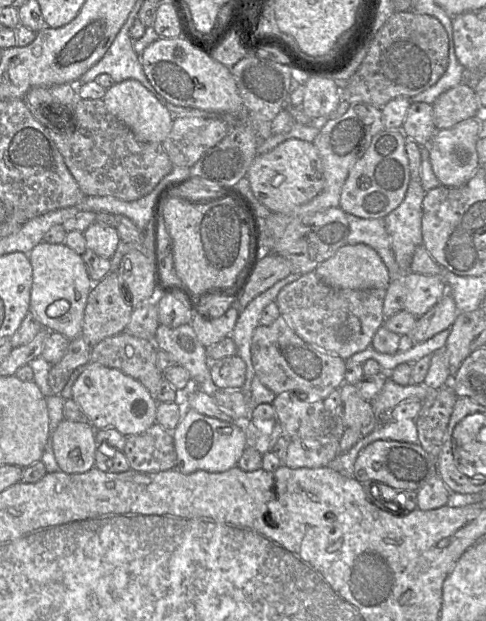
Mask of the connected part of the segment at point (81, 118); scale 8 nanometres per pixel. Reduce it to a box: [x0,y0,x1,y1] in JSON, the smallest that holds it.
[46,99,174,202]

